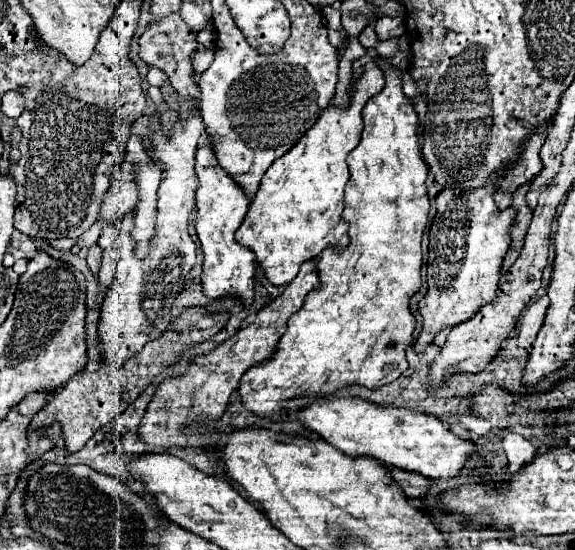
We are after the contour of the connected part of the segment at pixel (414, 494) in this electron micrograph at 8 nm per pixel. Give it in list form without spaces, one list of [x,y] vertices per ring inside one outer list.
[[[392,469],[392,477],[394,481],[400,485],[400,489],[406,493],[406,497],[410,499],[424,499],[428,489],[430,489],[430,481],[418,473],[410,473],[410,471],[402,471],[402,469]]]

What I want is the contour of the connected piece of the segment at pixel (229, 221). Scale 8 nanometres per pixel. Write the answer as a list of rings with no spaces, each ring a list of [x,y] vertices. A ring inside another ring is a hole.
[[[206,143],[196,151],[196,177],[198,177],[198,191],[196,191],[196,235],[200,239],[200,247],[204,253],[202,263],[202,293],[208,299],[224,299],[236,297],[248,309],[254,301],[254,253],[236,243],[234,233],[242,225],[250,199],[234,185],[232,177],[216,165],[216,157],[212,153],[212,145]]]

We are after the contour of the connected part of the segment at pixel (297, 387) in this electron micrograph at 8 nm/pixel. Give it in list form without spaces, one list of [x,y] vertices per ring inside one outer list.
[[[362,55],[352,63],[352,75],[358,77],[368,61],[376,61],[384,71],[384,89],[370,97],[362,109],[364,129],[362,139],[354,151],[346,157],[350,169],[350,181],[344,189],[344,211],[342,219],[348,223],[350,245],[340,253],[326,249],[318,263],[320,287],[310,291],[304,307],[294,313],[288,321],[288,331],[284,333],[278,351],[270,361],[248,369],[240,379],[240,399],[244,407],[256,417],[266,417],[272,421],[282,421],[284,401],[294,397],[320,397],[330,395],[338,389],[350,385],[362,385],[368,389],[378,389],[396,381],[406,369],[406,349],[414,341],[416,319],[410,313],[410,297],[422,289],[420,269],[422,269],[422,235],[428,225],[428,191],[426,177],[428,165],[420,153],[418,143],[418,115],[412,101],[402,91],[402,69],[394,67],[390,59]]]

